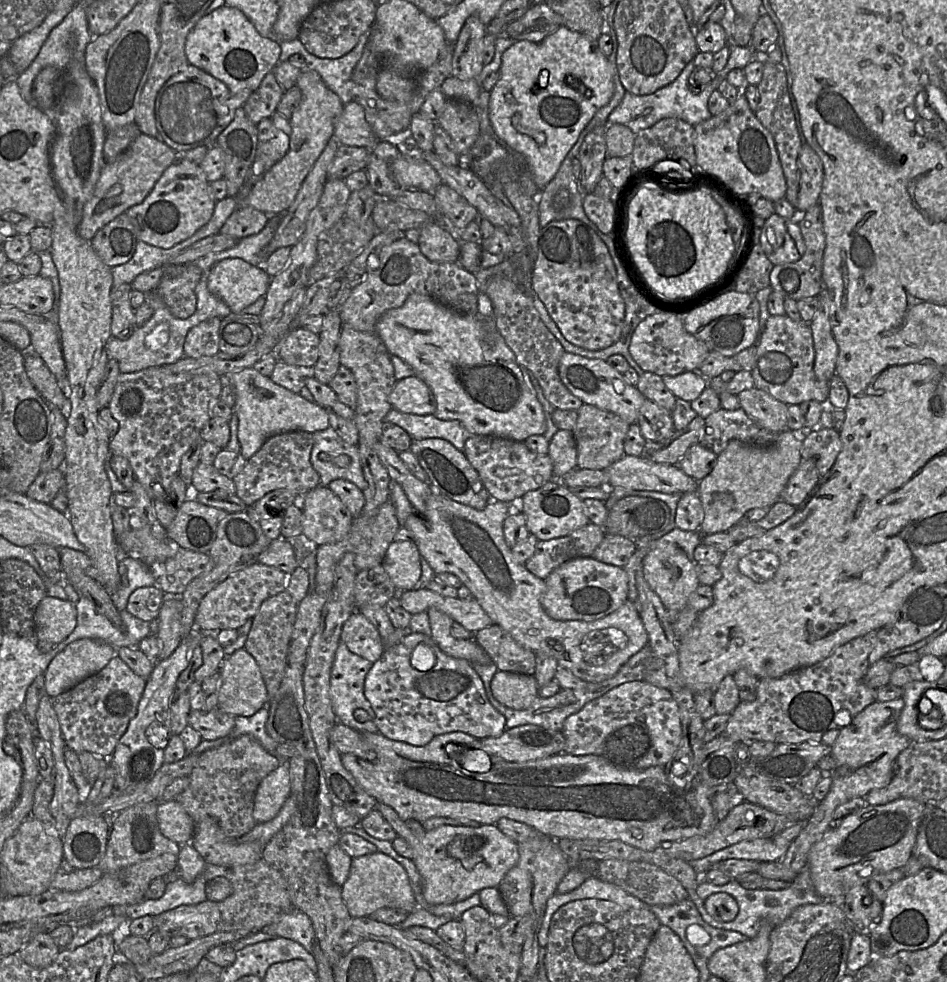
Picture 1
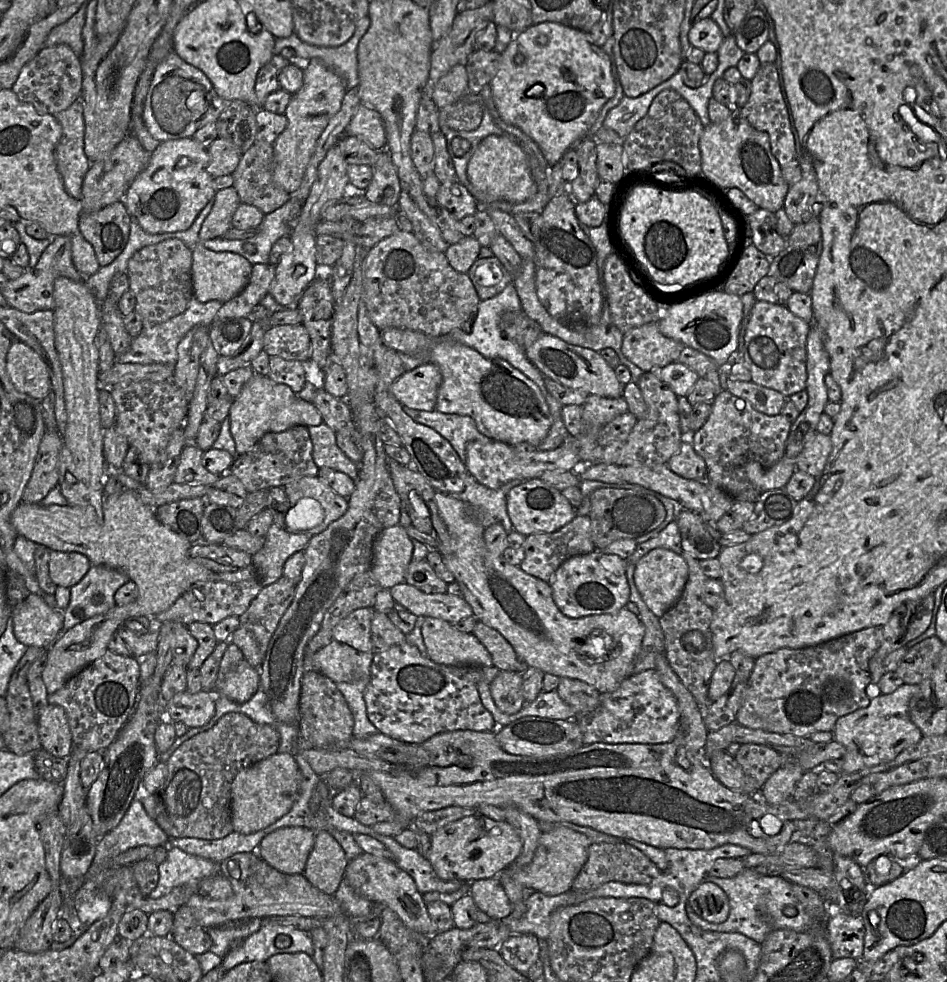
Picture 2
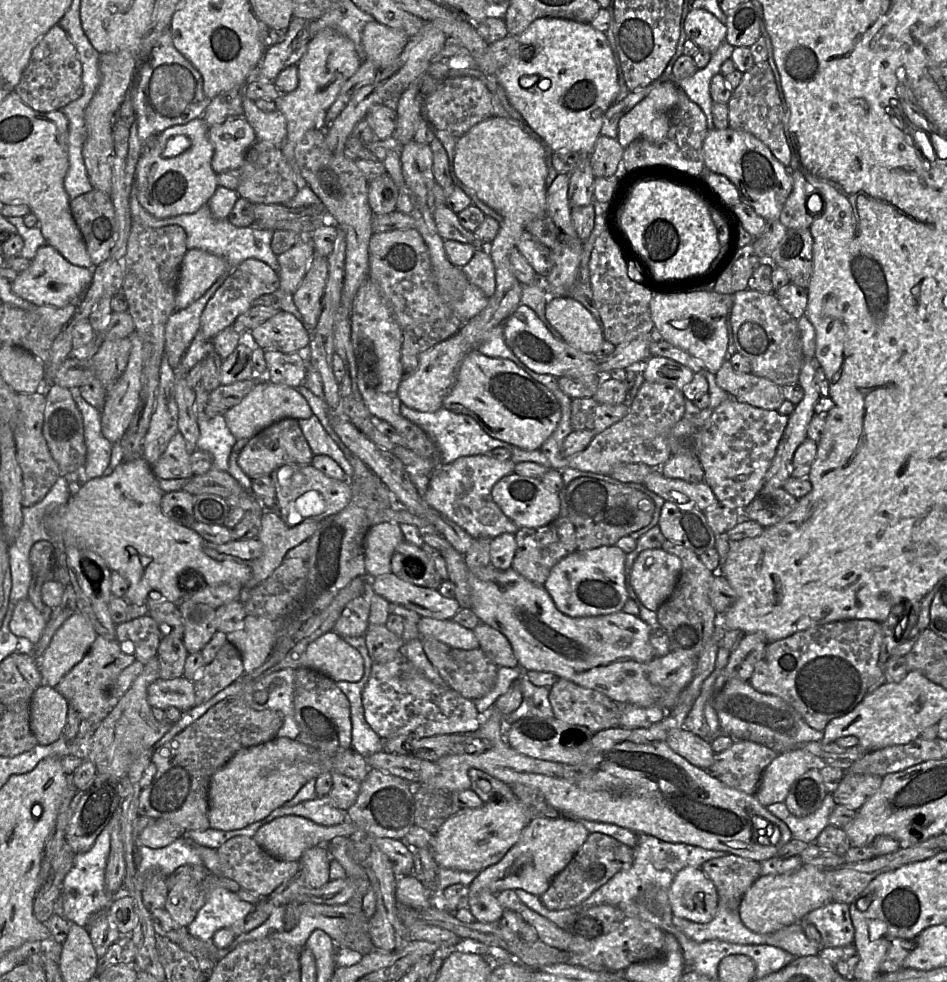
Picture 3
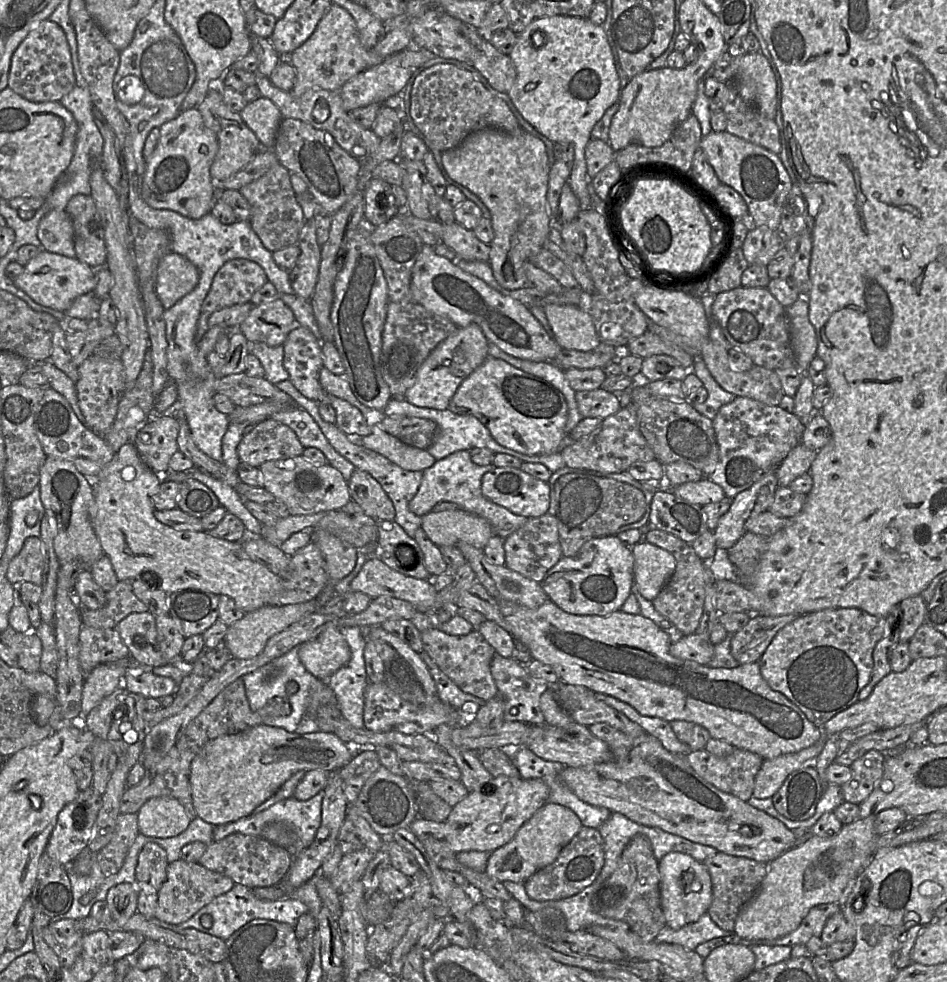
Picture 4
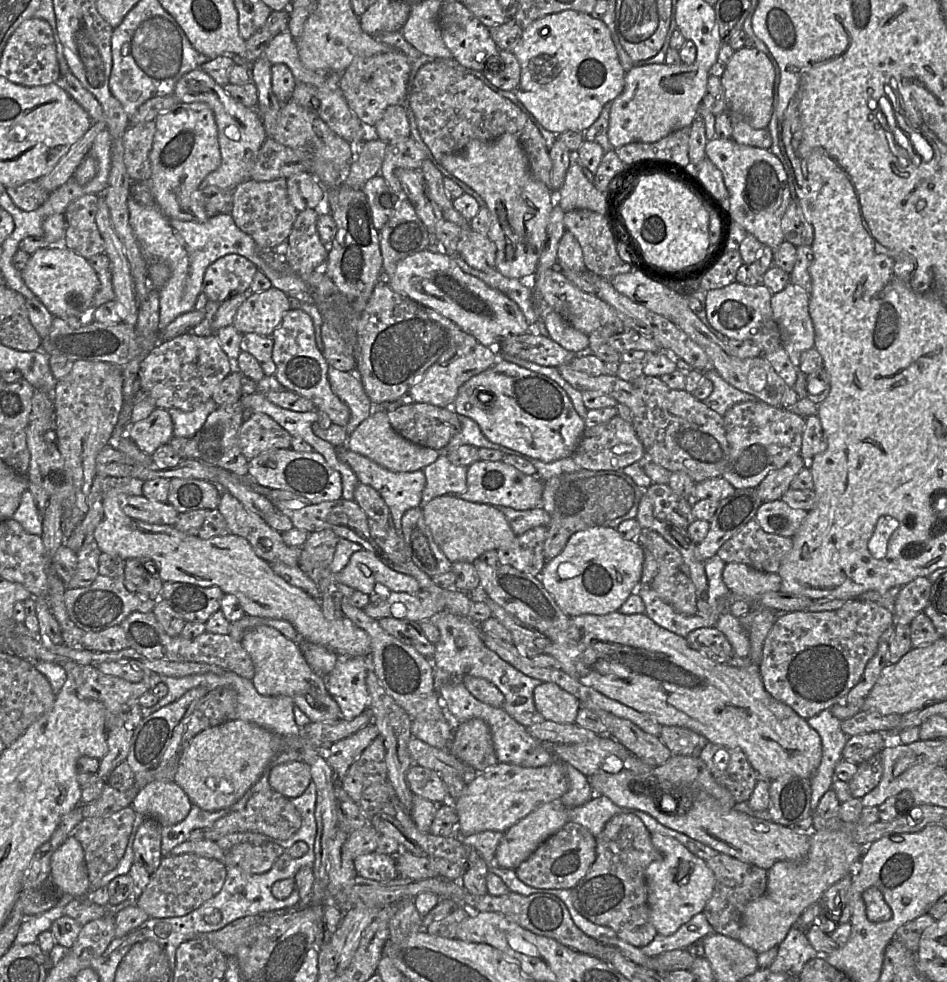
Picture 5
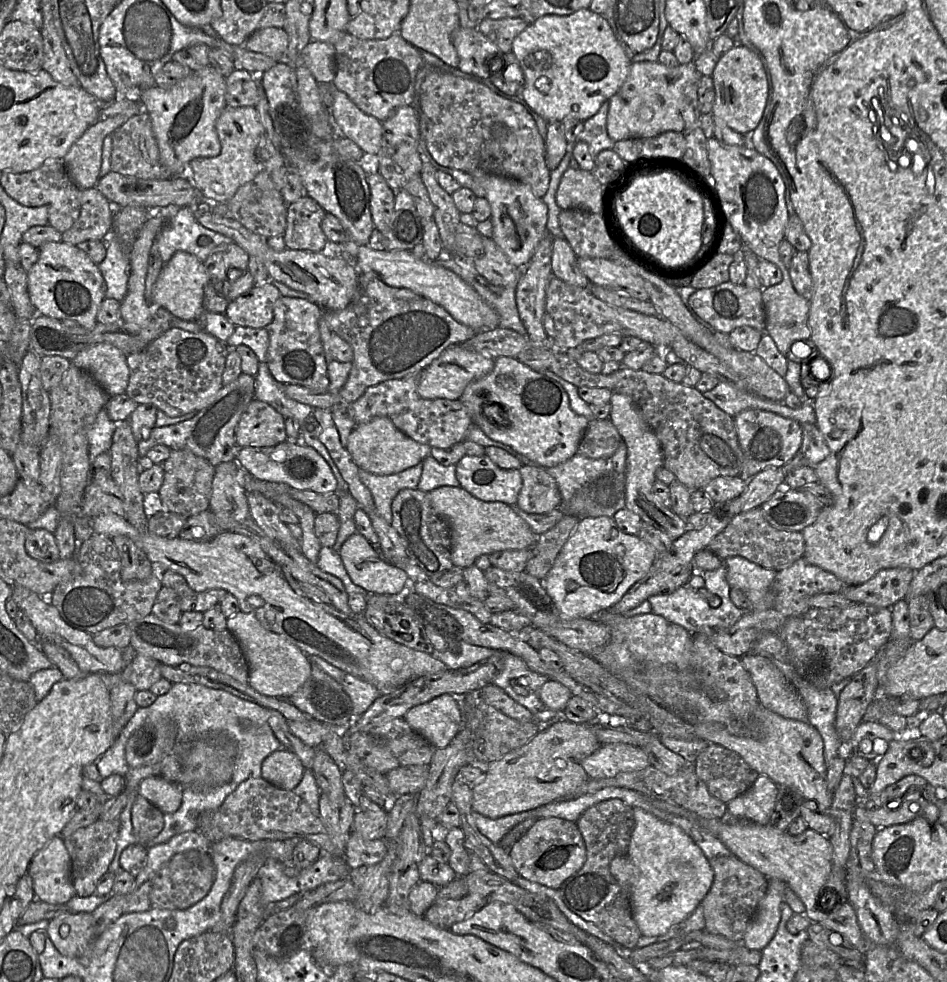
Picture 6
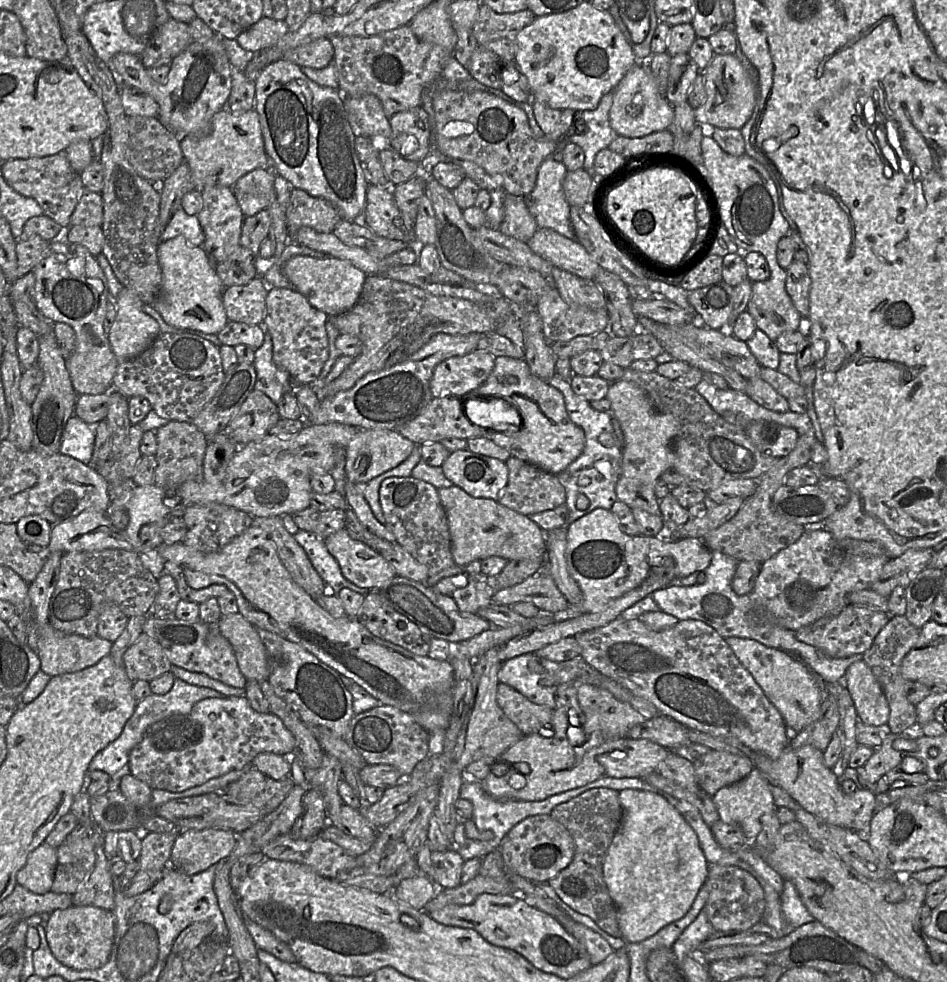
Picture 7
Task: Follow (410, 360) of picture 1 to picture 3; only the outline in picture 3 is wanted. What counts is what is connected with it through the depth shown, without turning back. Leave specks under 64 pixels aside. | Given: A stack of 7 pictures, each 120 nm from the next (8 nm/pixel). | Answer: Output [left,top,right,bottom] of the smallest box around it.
[443,350,561,451]

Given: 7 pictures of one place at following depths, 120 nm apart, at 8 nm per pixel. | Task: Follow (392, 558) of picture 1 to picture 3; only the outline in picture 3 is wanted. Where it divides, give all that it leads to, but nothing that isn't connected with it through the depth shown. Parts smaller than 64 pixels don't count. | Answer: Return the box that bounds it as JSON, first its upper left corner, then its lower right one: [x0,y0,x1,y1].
[364,522,404,579]

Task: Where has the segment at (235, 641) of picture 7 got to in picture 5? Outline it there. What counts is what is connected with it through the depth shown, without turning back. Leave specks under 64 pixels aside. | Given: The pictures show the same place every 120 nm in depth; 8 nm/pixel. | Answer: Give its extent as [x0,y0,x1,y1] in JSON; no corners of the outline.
[241,625,343,722]

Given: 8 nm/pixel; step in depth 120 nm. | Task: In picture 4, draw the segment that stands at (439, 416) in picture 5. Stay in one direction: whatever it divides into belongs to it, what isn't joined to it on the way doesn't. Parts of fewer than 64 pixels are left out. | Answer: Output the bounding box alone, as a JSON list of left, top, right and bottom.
[377,415,438,449]

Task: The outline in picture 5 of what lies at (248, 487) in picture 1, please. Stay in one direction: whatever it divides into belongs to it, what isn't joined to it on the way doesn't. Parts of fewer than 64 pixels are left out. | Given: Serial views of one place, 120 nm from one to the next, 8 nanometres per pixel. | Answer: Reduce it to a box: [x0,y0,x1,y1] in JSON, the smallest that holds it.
[238,413,292,460]

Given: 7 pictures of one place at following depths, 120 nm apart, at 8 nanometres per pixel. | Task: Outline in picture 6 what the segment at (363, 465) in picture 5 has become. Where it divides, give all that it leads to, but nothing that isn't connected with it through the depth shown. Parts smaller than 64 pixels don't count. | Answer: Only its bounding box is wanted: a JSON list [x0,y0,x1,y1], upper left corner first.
[358,463,423,525]

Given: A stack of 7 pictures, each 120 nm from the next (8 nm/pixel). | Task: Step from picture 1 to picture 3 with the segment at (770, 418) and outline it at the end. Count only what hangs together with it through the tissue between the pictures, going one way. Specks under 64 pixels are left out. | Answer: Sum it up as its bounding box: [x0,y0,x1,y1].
[715,360,786,410]

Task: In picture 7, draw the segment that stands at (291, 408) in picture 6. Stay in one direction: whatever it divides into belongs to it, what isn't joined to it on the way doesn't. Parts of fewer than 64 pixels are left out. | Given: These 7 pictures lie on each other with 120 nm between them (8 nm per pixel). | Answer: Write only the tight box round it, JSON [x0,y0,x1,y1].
[254,331,296,404]

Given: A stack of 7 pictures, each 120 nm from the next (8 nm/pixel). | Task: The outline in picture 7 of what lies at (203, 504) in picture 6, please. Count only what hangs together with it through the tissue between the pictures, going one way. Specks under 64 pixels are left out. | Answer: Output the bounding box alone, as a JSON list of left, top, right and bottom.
[132,421,207,517]

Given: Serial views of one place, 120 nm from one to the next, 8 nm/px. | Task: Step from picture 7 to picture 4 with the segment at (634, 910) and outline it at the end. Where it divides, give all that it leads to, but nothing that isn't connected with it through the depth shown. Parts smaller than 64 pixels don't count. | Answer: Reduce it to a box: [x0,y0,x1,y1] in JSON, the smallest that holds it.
[658,852,712,929]

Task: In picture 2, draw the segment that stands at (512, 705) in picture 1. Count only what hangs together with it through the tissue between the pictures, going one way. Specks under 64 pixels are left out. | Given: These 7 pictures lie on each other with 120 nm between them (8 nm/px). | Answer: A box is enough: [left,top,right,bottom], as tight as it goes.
[490,671,526,715]

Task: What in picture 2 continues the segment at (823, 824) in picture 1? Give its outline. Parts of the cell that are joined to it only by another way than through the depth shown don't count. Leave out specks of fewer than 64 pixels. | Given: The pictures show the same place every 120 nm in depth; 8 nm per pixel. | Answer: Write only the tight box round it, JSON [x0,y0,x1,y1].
[832,684,922,773]

